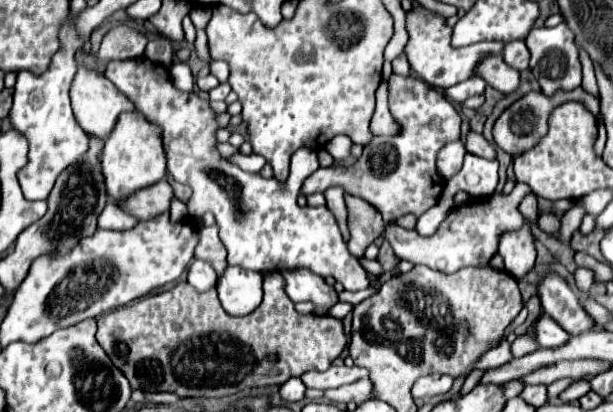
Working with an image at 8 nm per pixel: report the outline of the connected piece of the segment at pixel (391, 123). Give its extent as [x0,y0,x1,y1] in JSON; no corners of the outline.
[370,81,398,135]

